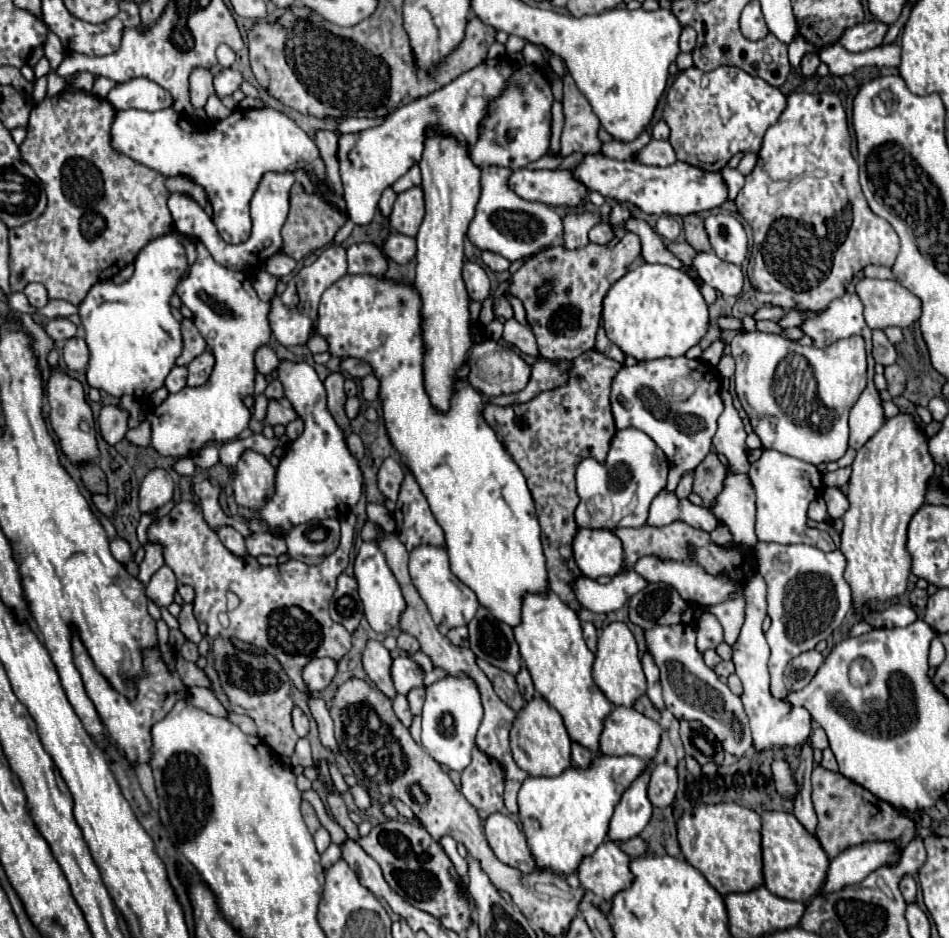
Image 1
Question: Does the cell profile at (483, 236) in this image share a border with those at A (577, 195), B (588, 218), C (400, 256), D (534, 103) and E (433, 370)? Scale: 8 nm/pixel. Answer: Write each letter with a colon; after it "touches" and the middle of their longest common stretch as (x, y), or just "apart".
A: touches (524, 198)
B: touches (563, 232)
C: apart
D: touches (497, 166)
E: touches (476, 204)

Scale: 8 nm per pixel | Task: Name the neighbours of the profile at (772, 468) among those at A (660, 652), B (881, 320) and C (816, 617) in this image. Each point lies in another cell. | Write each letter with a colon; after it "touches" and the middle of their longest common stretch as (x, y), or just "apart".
A: apart
B: apart
C: touches (817, 547)

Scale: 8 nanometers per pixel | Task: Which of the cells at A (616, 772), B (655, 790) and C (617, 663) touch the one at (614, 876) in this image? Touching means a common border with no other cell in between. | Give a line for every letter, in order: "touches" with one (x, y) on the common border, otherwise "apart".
A: touches (589, 854)
B: apart
C: apart

